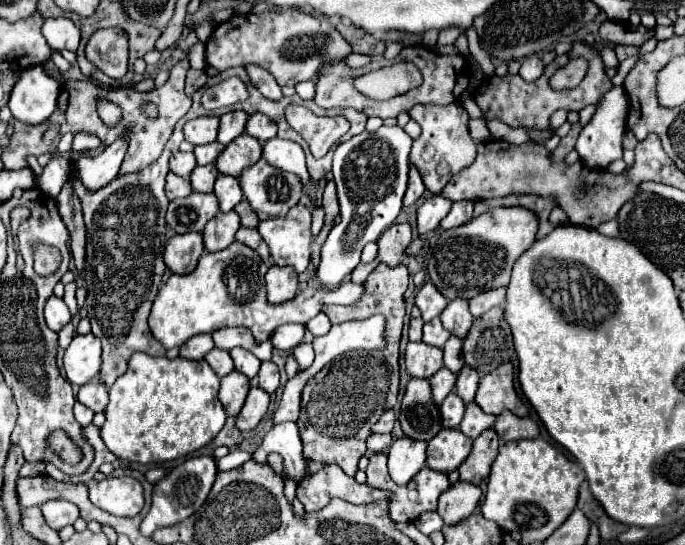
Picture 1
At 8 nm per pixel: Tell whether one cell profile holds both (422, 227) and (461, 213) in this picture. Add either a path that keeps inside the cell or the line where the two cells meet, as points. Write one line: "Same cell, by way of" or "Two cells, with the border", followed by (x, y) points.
Two cells, with the border (440, 227), (441, 221), (449, 214), (449, 211), (451, 211), (454, 202)

